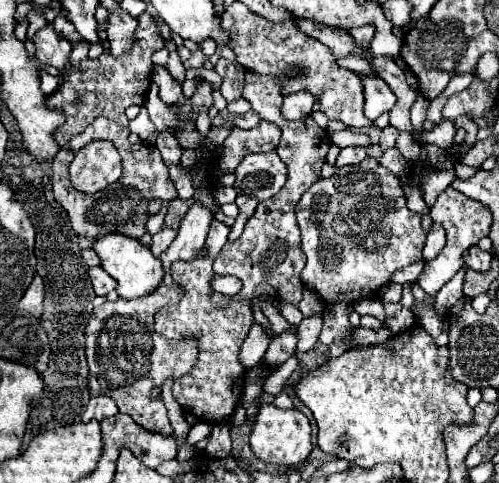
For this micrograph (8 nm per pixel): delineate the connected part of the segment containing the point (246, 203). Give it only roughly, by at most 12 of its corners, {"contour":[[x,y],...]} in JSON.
{"contour":[[238,195],[240,213],[230,229],[228,241],[236,241],[252,217],[258,201]]}

